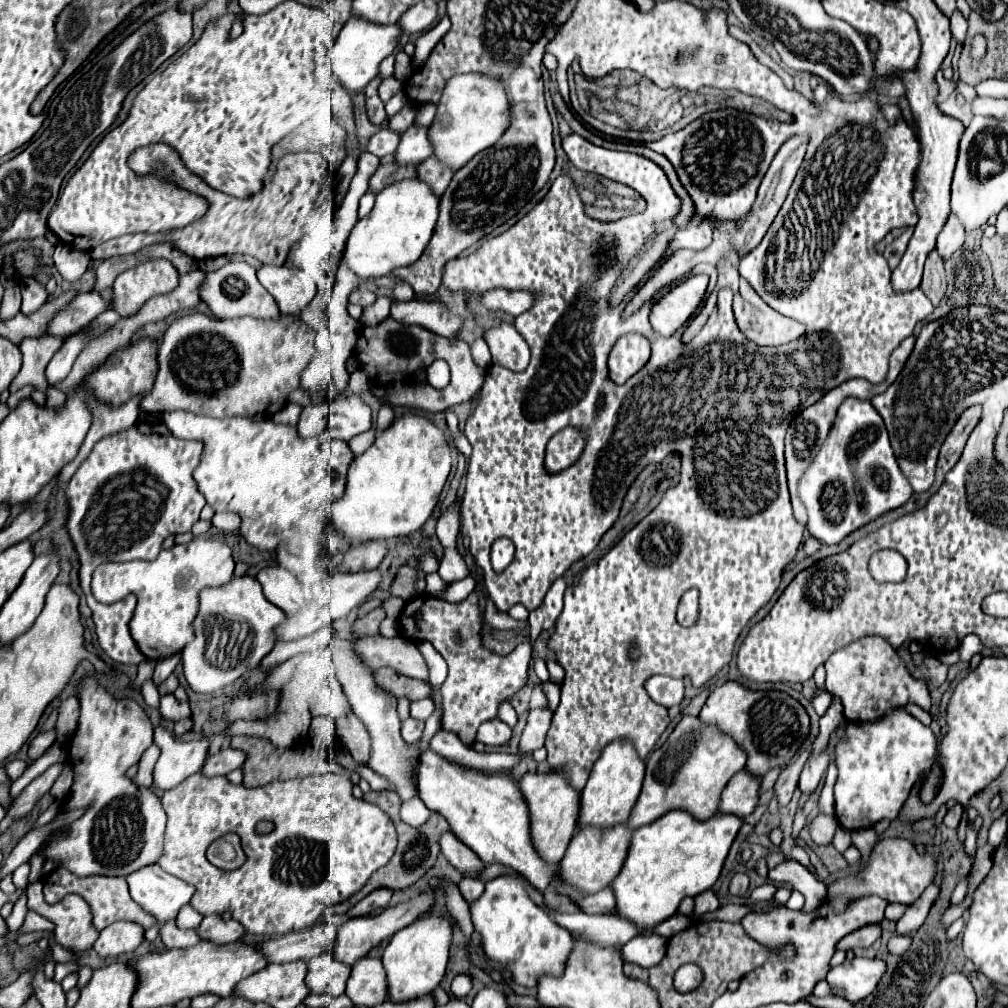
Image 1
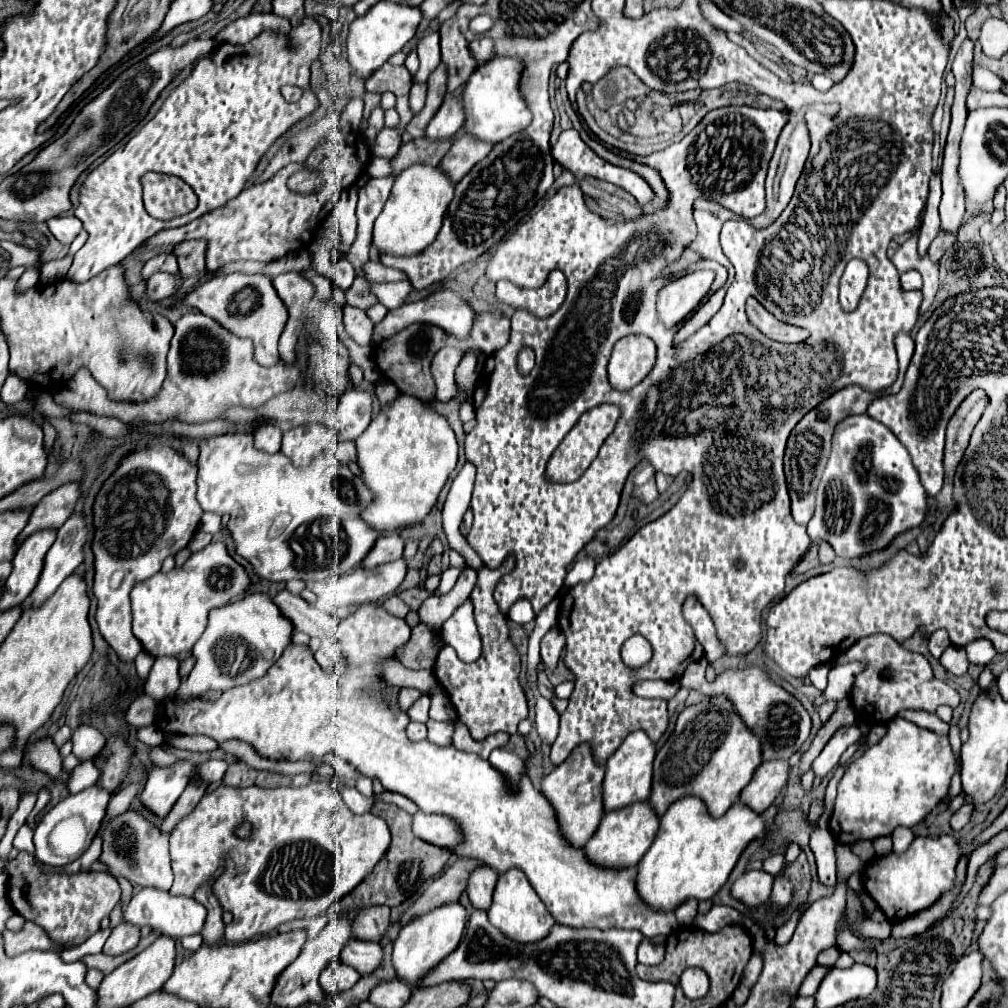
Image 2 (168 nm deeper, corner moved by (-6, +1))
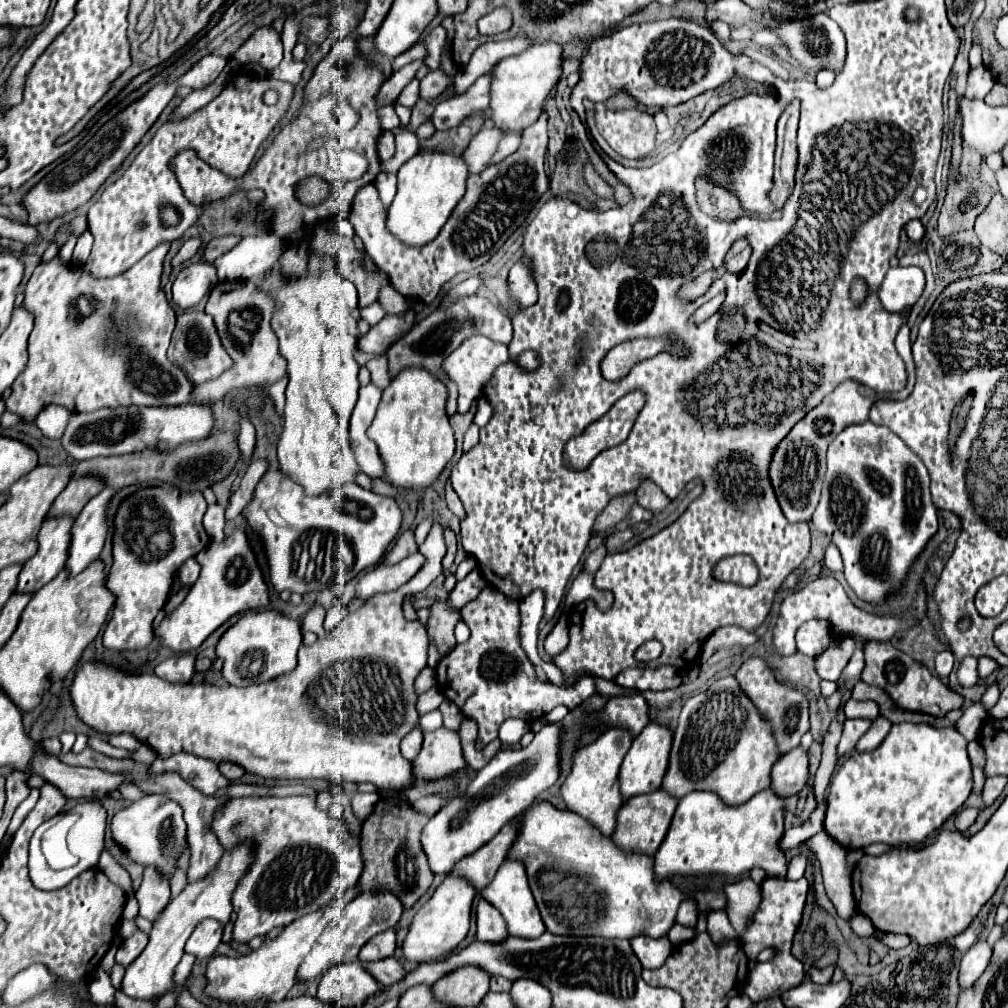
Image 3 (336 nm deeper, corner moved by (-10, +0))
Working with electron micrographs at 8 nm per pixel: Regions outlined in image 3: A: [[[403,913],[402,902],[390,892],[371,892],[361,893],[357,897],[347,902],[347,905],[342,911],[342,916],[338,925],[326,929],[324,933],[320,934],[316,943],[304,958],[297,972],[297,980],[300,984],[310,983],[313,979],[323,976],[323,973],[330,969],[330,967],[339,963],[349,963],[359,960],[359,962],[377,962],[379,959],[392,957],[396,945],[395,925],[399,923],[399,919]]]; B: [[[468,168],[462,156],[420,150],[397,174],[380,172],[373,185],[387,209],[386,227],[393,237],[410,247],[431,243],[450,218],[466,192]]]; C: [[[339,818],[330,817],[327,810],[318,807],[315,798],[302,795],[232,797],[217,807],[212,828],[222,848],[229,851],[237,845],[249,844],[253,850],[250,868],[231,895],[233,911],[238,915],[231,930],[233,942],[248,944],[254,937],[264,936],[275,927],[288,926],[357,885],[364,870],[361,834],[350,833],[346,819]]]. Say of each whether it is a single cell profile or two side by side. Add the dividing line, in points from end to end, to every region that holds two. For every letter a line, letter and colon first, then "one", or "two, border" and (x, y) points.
A: two, border (393, 928), (381, 930), (371, 937), (359, 949), (358, 959)
B: two, border (397, 174), (396, 191), (388, 209)
C: one

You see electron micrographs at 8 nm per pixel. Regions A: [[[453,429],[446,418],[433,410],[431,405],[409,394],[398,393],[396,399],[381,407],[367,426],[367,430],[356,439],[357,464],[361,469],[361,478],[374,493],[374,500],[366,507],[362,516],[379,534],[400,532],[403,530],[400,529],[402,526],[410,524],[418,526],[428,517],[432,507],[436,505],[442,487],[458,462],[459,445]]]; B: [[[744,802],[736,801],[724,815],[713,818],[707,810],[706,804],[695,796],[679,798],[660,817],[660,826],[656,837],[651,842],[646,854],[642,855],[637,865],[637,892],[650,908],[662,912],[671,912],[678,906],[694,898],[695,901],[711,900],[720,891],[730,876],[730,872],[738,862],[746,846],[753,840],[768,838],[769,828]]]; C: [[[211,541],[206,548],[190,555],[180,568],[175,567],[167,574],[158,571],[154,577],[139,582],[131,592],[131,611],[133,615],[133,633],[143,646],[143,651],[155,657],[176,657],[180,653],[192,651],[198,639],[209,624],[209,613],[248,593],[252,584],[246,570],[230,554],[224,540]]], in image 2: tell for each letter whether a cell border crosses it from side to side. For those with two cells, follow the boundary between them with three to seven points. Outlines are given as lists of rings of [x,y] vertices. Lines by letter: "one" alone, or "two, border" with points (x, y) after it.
A: one
B: one
C: one

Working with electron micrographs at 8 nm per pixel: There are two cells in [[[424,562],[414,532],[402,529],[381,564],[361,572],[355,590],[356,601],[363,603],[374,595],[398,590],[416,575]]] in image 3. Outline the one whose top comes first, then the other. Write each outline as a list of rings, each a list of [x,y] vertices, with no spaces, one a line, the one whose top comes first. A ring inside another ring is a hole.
[[[402,529],[387,554],[385,554],[381,564],[395,565],[395,563],[399,563],[402,559],[417,552],[419,552],[419,546],[414,538],[414,532],[410,529]]]
[[[417,552],[395,565],[378,564],[364,570],[356,585],[356,601],[363,603],[374,595],[398,590],[416,575],[424,562],[424,556]]]

